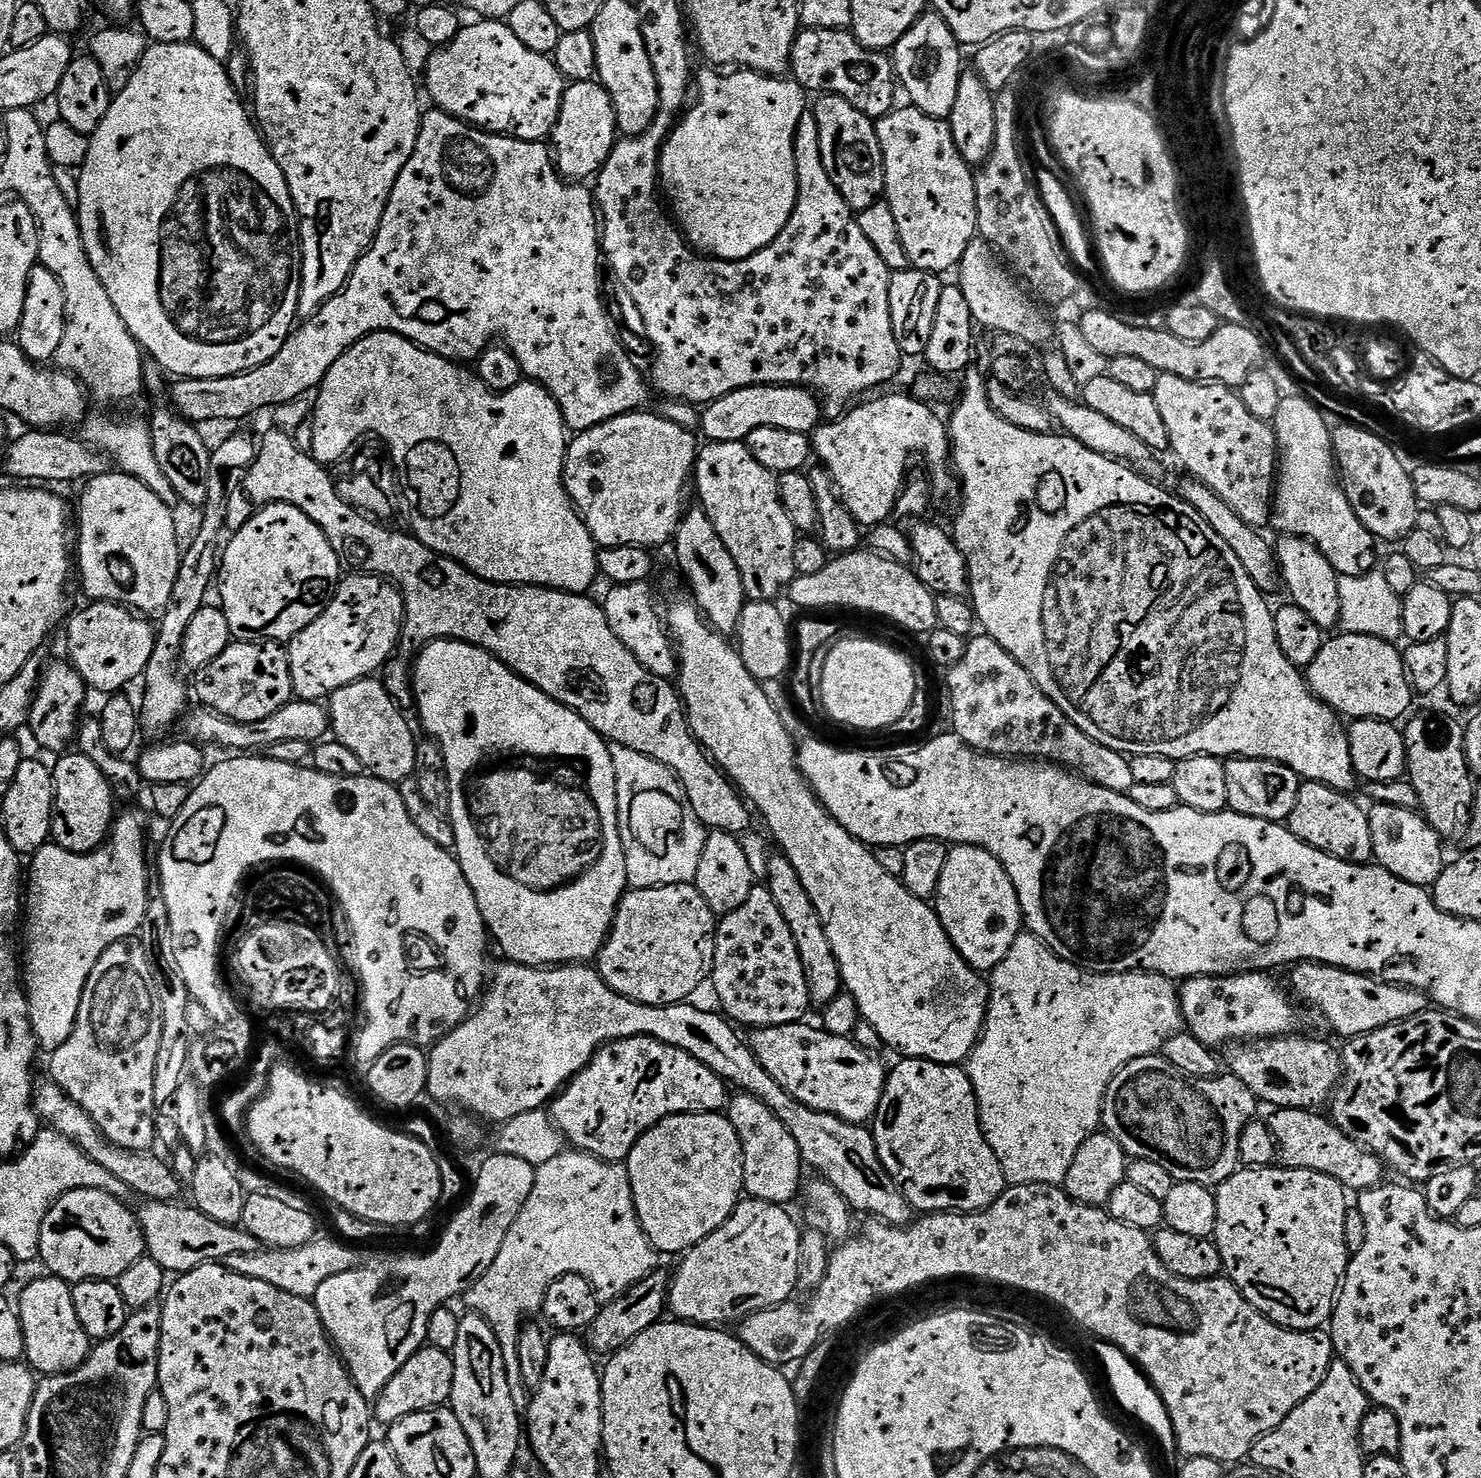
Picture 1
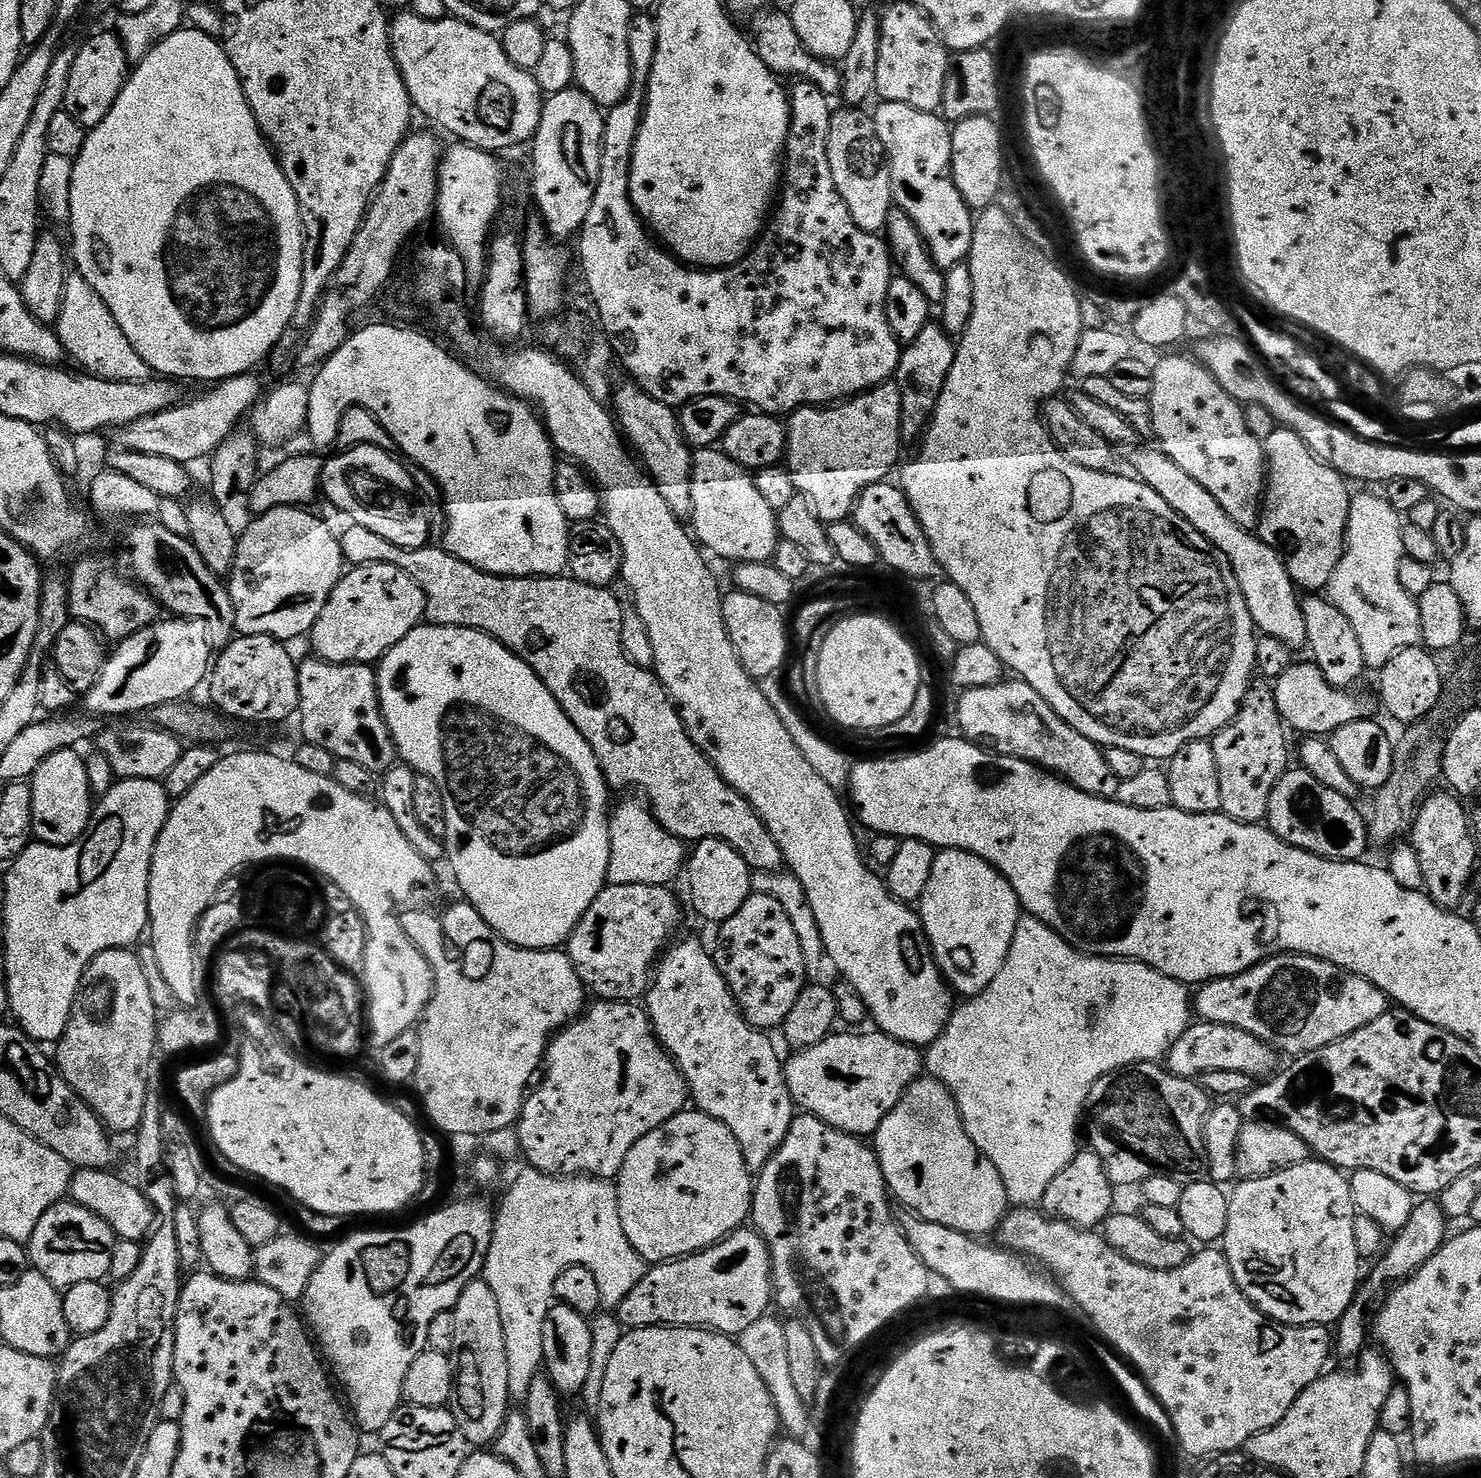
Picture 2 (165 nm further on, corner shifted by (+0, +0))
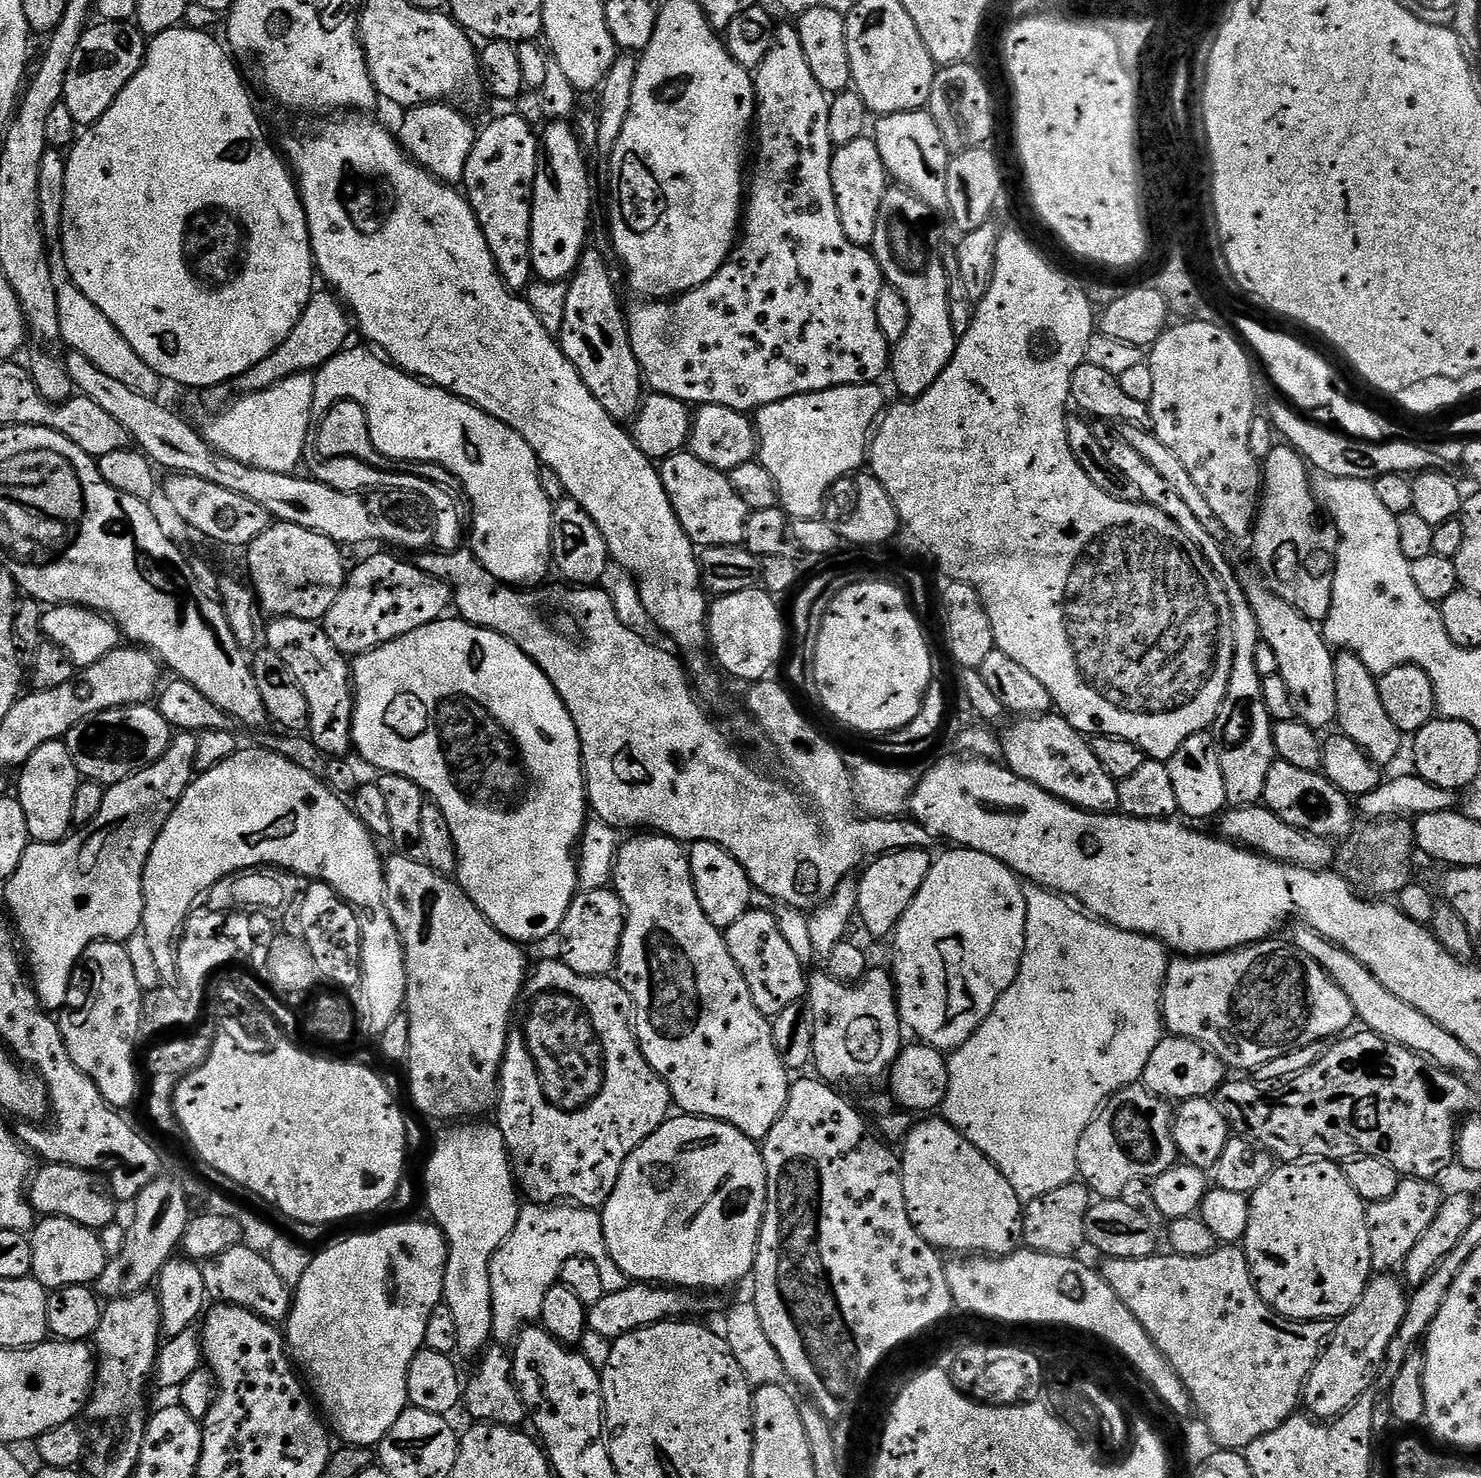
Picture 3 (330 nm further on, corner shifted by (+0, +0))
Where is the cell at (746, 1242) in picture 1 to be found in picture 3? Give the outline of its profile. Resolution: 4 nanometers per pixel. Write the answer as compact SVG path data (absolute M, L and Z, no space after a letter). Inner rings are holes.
M632 1282L627 1288L607 1293L602 1298L602 1302L588 1309L588 1327L593 1333L596 1331L598 1335L605 1336L605 1341L611 1342L639 1328L649 1328L652 1324L691 1317L688 1315L700 1308L700 1300L696 1296L699 1295L688 1290L677 1290L671 1286Z

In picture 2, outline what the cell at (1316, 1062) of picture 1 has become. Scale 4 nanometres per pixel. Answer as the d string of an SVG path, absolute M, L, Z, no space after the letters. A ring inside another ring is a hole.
M1192 1022L1182 1034L1172 1043L1172 1049L1166 1057L1166 1067L1175 1076L1187 1080L1203 1077L1205 1072L1234 1070L1234 1074L1246 1074L1253 1078L1268 1078L1273 1075L1272 1067L1278 1059L1277 1053L1268 1045L1263 1044L1254 1034L1246 1034L1246 1030L1238 1030L1225 1024L1209 1024L1207 1022Z

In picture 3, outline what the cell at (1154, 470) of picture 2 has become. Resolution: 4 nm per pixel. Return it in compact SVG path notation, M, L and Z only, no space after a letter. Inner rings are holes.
M1263 583L1248 584L1248 601L1258 618L1258 630L1263 643L1278 654L1279 676L1286 682L1295 719L1313 730L1321 730L1327 724L1336 724L1338 698L1334 695L1333 649L1324 638L1317 621L1307 620L1290 602L1282 602Z

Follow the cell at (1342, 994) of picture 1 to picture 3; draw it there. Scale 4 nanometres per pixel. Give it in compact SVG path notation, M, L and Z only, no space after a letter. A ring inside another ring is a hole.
M1280 938L1261 940L1259 944L1235 948L1232 952L1219 952L1217 956L1173 959L1164 979L1163 1010L1164 1027L1171 1035L1198 1041L1240 1074L1251 1073L1274 1058L1282 1058L1282 1054L1290 1054L1290 1050L1331 1041L1347 1033L1356 1020L1350 998L1342 994L1320 963L1298 950L1295 944L1283 944Z

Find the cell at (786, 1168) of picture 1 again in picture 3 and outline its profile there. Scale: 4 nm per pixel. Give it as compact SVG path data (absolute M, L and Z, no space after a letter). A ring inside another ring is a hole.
M636 834L632 841L623 843L620 847L620 853L616 856L616 866L612 869L612 878L614 881L614 891L624 904L624 933L620 943L620 958L616 962L614 969L620 985L627 990L632 997L632 1006L634 1009L634 1031L636 1040L640 1044L642 1054L646 1062L657 1074L666 1082L668 1092L672 1096L672 1103L681 1113L690 1116L702 1116L705 1120L721 1120L723 1124L734 1126L746 1134L746 1138L762 1142L774 1130L774 1122L782 1114L782 1110L788 1101L788 1090L790 1087L790 1069L782 1062L778 1050L774 1046L772 1037L772 1025L769 1017L763 1016L754 1006L754 998L750 998L750 990L746 986L746 978L742 978L742 970L730 958L730 950L724 941L724 932L706 918L702 906L698 902L698 894L694 890L692 881L692 871L688 861L689 849L683 843L663 834Z

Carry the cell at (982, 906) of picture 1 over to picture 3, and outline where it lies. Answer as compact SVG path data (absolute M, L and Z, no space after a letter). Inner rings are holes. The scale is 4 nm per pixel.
M959 846L953 847L952 852L944 852L937 855L932 862L930 874L926 874L926 882L922 882L922 890L910 902L906 914L898 922L894 933L896 940L896 968L894 967L894 983L896 985L896 1004L900 1007L900 1018L905 1029L913 1032L915 1039L922 1044L929 1044L931 1048L936 1048L939 1052L951 1054L955 1048L962 1046L982 1022L994 1010L998 998L1010 990L1014 978L1018 974L1018 966L1022 962L1022 954L1026 950L1026 898L1024 897L1025 885L1021 877L1015 872L1011 872L998 858L990 858L990 854L982 854L978 850L970 850Z

